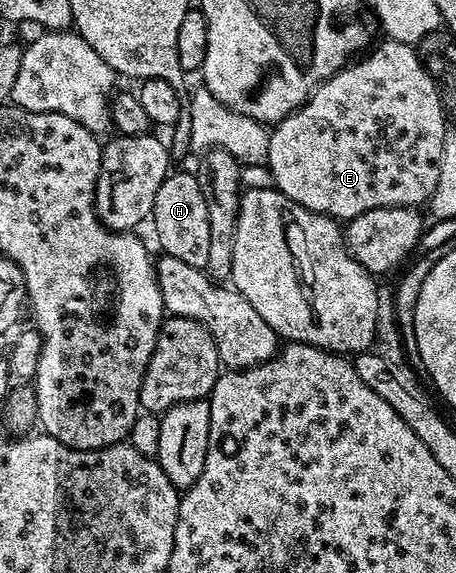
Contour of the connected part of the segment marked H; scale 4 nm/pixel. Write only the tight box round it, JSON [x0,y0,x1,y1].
[151,171,210,270]

